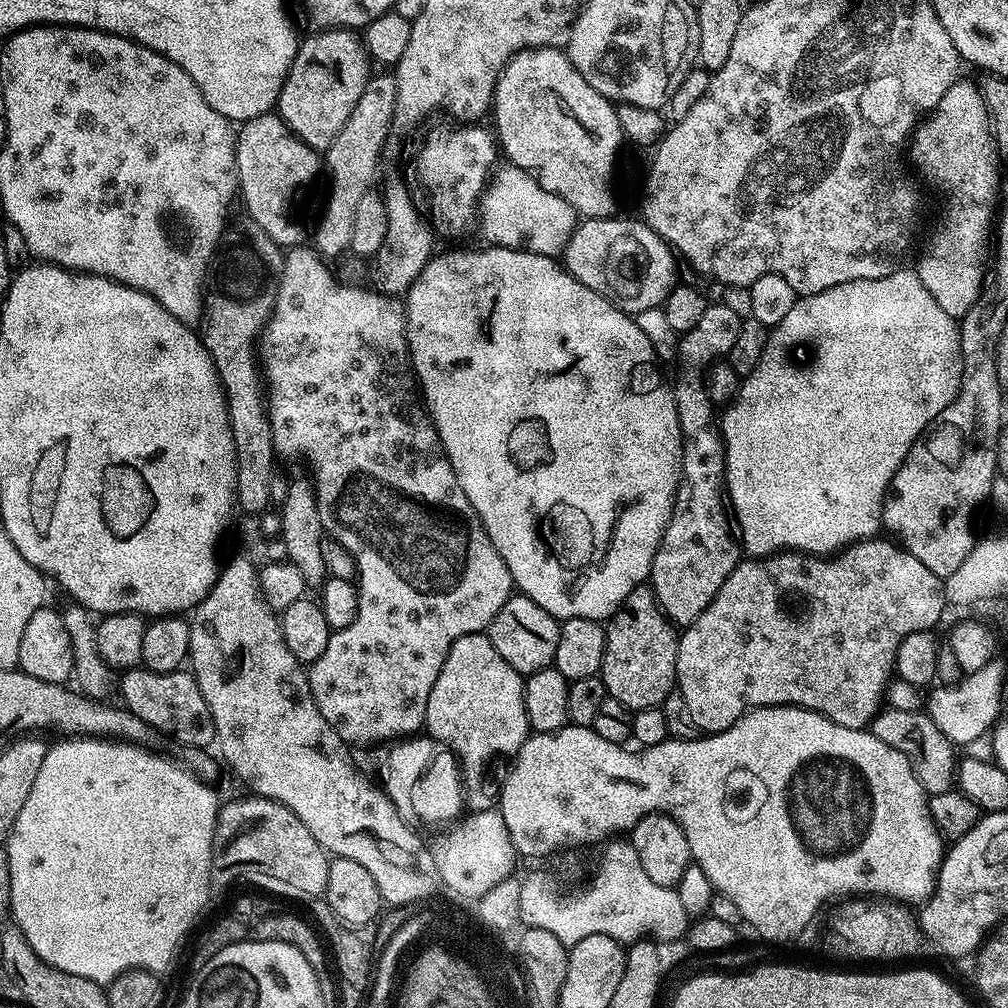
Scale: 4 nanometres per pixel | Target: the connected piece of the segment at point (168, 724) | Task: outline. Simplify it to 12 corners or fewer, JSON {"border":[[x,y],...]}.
{"border":[[191,671],[119,677],[123,707],[184,748],[209,747],[214,718]]}

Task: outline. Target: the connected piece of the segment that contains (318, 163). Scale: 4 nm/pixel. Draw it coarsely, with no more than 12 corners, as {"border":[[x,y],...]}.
{"border":[[275,111],[239,125],[247,215],[300,246],[318,219],[322,160]]}

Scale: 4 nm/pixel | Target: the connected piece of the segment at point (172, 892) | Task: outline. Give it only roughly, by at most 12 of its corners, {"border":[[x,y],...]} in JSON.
{"border":[[117,738],[53,743],[6,841],[49,967],[164,974],[221,801]]}

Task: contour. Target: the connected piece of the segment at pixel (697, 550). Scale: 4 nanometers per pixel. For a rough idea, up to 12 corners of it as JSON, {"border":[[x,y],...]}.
{"border":[[699,379],[674,391],[684,439],[650,587],[673,625],[741,563],[724,437]]}

